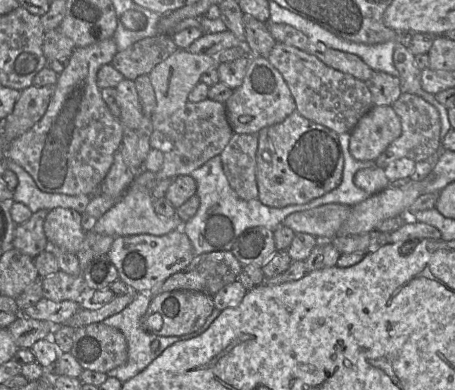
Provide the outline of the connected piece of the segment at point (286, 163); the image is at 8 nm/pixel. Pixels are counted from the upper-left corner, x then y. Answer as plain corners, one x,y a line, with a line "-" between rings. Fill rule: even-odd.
296,110
284,121
257,133
256,181
264,205
283,208
305,204
337,188
343,177
344,156
339,134
317,124

